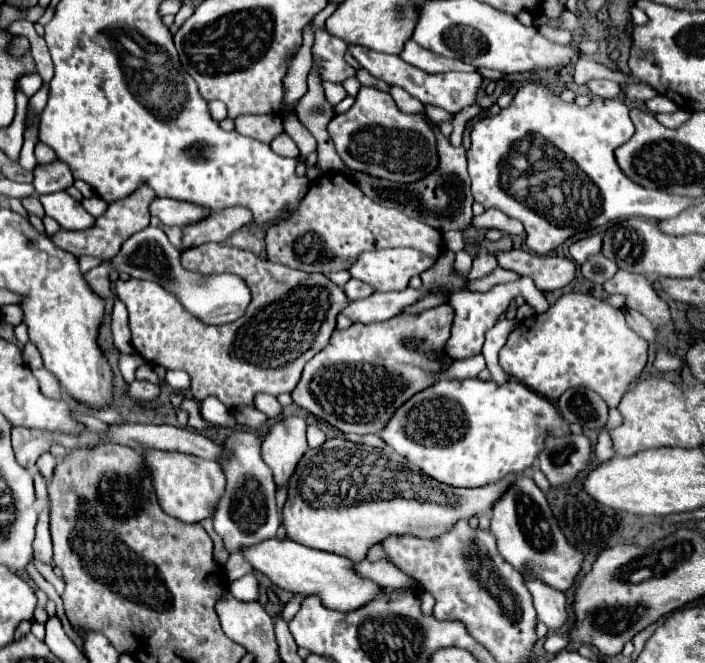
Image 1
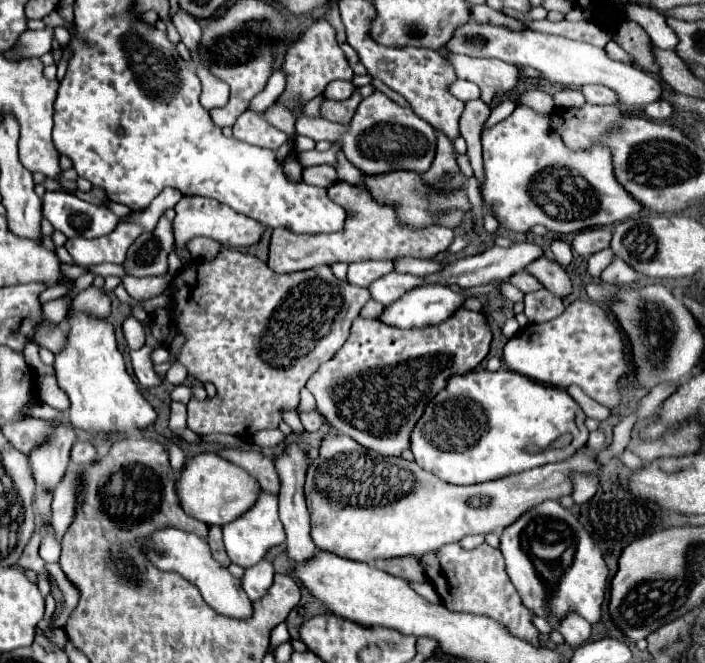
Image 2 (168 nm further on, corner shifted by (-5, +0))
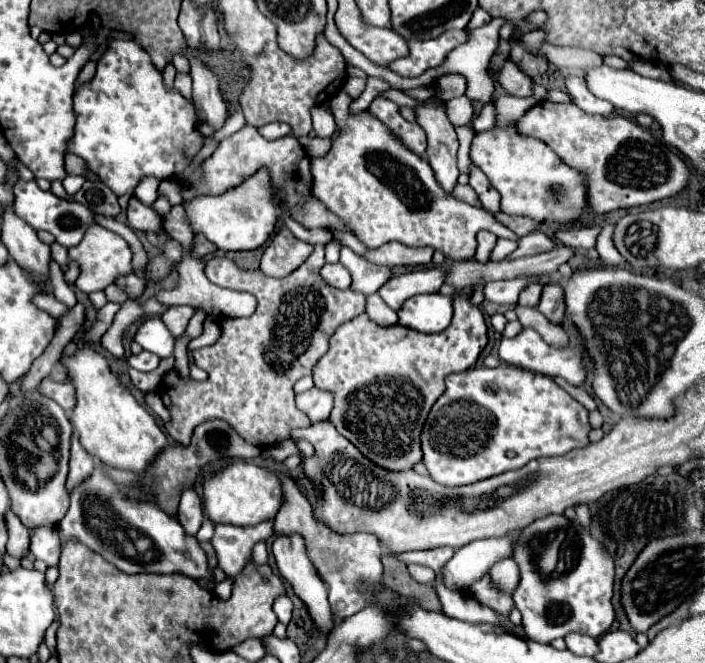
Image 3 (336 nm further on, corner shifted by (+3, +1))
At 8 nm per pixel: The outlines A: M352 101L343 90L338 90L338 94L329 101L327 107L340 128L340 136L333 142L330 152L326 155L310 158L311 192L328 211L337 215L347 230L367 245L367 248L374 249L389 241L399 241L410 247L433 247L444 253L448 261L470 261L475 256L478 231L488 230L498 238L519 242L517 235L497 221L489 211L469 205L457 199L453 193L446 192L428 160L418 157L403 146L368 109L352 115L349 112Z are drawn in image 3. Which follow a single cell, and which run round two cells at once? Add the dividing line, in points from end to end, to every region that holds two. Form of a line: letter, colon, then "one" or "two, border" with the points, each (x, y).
A: one

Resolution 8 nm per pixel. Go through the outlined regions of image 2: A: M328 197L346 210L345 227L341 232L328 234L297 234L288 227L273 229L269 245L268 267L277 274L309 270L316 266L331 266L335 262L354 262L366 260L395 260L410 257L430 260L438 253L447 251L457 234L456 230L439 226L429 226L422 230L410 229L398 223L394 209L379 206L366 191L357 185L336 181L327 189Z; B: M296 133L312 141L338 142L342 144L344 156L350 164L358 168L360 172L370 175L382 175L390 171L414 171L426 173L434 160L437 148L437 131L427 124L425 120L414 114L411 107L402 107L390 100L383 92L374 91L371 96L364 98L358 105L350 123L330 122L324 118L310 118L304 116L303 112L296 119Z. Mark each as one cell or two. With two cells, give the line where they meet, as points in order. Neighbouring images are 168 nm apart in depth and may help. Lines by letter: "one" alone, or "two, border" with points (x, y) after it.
A: one
B: one

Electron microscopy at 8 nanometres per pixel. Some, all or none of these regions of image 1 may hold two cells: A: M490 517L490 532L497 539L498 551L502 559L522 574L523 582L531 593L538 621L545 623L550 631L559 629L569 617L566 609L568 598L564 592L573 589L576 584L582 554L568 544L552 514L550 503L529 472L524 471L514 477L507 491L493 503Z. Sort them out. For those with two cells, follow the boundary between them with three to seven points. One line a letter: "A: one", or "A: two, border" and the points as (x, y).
A: two, border (520, 571), (524, 570), (527, 573), (534, 574), (546, 584), (563, 592)

